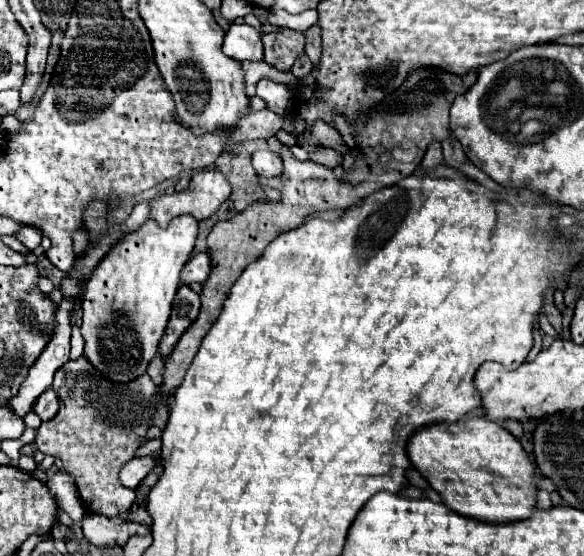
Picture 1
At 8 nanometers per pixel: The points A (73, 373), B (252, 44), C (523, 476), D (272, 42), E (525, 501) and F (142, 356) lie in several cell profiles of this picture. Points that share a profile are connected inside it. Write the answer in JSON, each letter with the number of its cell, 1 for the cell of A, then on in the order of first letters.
{"A":1,"B":2,"C":3,"D":4,"E":3,"F":5}

